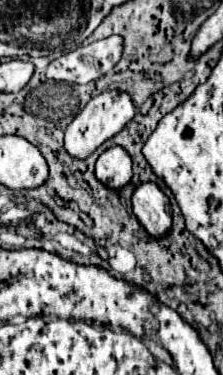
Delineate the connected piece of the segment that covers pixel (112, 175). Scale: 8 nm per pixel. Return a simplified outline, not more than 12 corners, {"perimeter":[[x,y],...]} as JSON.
{"perimeter":[[111,147],[97,159],[103,185],[121,189],[133,175],[129,153]]}

